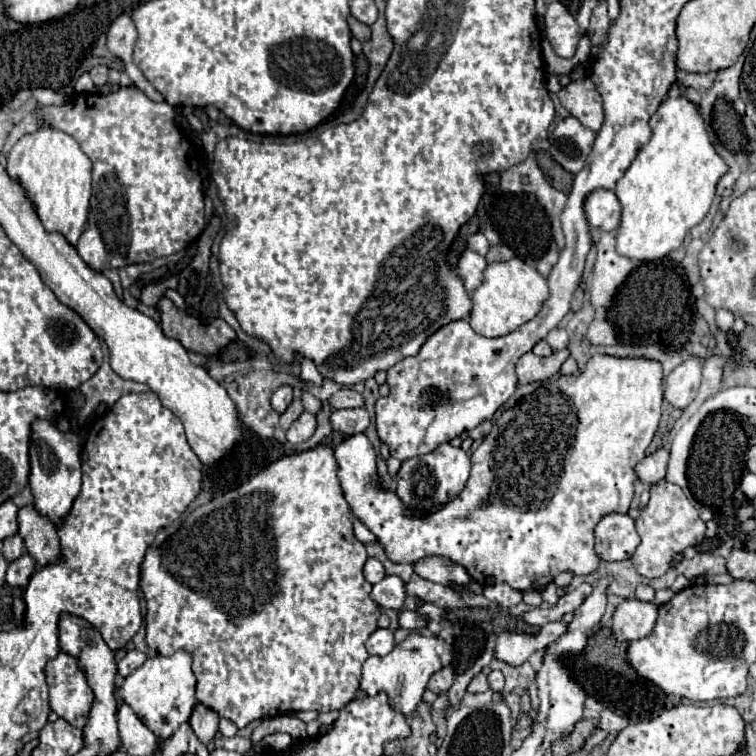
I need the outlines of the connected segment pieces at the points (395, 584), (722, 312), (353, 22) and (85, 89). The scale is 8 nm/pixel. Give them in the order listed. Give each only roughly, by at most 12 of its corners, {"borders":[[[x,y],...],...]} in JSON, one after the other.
{"borders":[[[388,575],[372,587],[370,597],[380,607],[400,611],[406,583]],[[716,311],[716,323],[722,331],[730,331],[734,323],[732,311]],[[352,15],[348,25],[352,37],[360,41],[370,39],[370,27],[360,23]],[[88,73],[74,82],[75,93],[92,93],[95,85]]]}

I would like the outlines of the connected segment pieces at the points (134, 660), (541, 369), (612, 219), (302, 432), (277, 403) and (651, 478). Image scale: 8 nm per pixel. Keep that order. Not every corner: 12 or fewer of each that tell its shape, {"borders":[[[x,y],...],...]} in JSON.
{"borders":[[[130,649],[118,663],[118,675],[128,677],[144,665],[146,655]],[[568,349],[550,357],[526,353],[516,363],[520,385],[546,381],[570,357]],[[614,191],[586,197],[588,223],[600,231],[620,227],[622,207]],[[304,413],[286,431],[296,445],[316,431],[316,415]],[[278,387],[272,409],[282,415],[292,403],[292,387]],[[658,449],[636,467],[642,483],[658,483],[668,471],[668,449]]]}

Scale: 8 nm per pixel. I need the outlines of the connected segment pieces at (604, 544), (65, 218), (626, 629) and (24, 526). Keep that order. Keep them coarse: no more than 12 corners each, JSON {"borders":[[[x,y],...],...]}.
{"borders":[[[610,513],[596,525],[604,561],[630,559],[640,543],[630,515]],[[66,133],[24,135],[8,155],[48,233],[76,245],[92,163]],[[626,599],[612,617],[618,641],[648,637],[658,605]],[[28,505],[18,533],[38,565],[58,561],[54,523]]]}

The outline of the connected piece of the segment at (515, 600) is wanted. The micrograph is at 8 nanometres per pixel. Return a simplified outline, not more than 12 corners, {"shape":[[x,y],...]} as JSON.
{"shape":[[506,583],[484,587],[488,601],[500,607],[514,607],[522,593]]}

